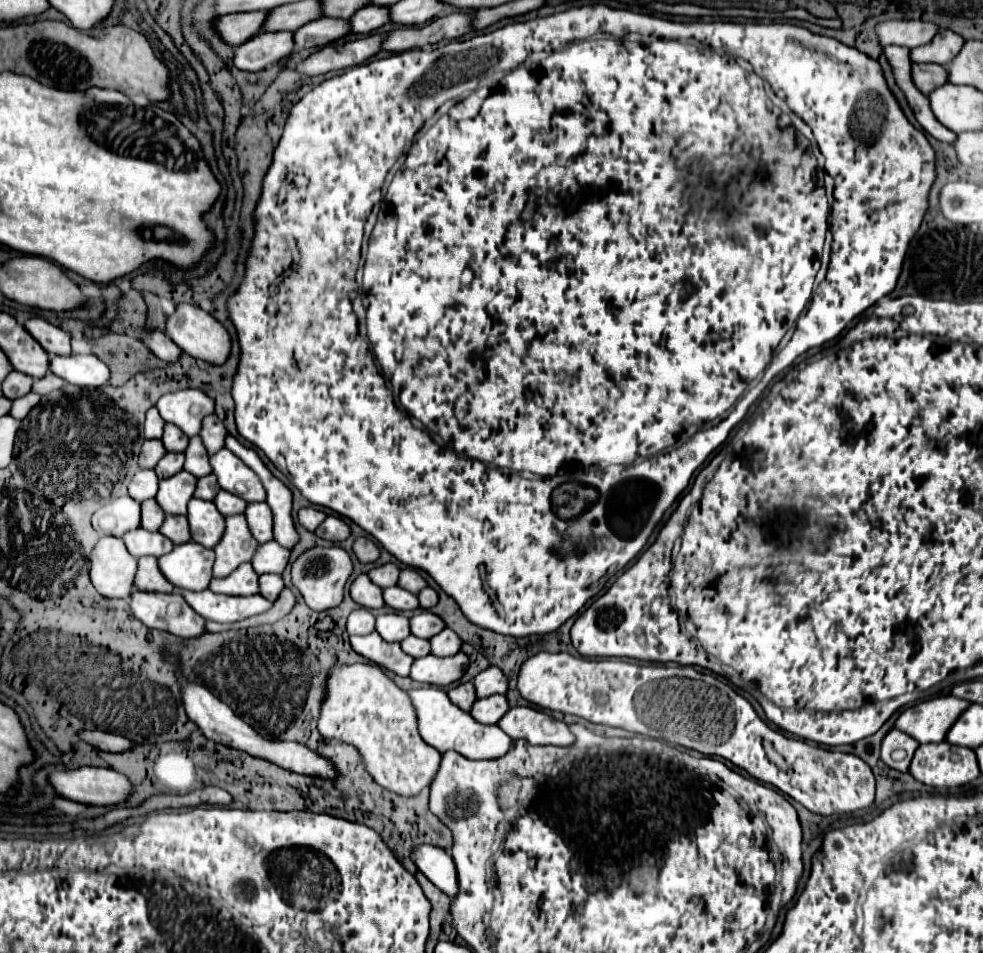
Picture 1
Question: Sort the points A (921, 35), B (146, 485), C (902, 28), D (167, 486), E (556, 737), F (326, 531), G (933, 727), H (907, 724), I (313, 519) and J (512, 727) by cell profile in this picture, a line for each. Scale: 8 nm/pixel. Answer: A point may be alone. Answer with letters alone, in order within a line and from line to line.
A C
B
D
E J
F
G H
I

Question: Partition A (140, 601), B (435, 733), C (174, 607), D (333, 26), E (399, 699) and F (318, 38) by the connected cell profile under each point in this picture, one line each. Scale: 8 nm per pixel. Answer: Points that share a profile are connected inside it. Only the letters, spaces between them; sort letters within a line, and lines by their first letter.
A C
B
D F
E

